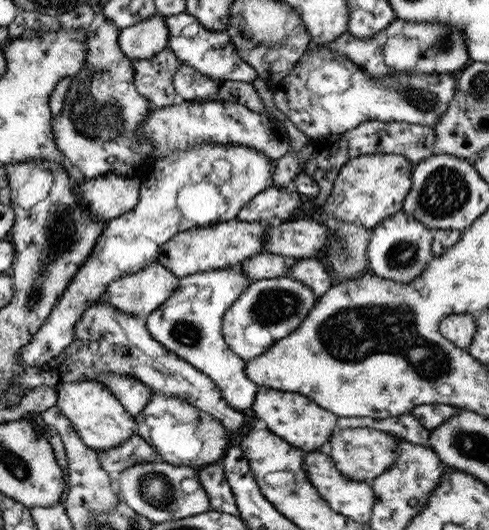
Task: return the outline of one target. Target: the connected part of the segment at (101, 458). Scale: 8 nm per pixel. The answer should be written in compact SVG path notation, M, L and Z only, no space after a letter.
M136 432L131 433L131 436L121 444L96 453L99 466L106 473L120 473L129 465L137 463L161 461L157 451Z

